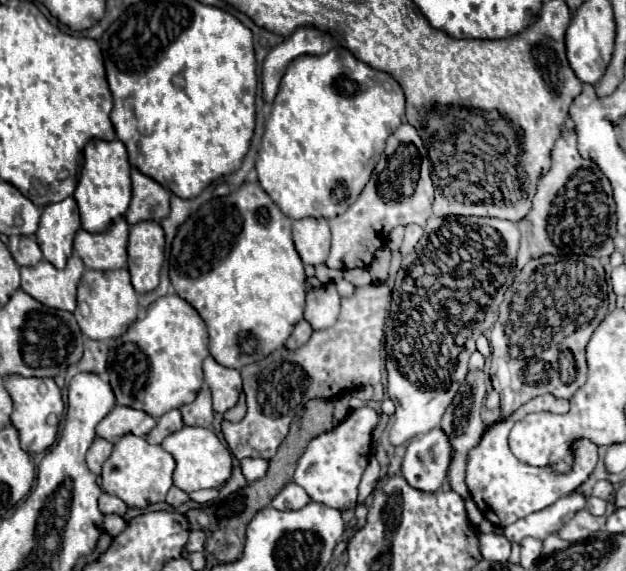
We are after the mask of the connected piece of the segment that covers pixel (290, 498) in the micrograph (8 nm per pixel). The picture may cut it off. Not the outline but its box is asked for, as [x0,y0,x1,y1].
[273,483,311,511]

